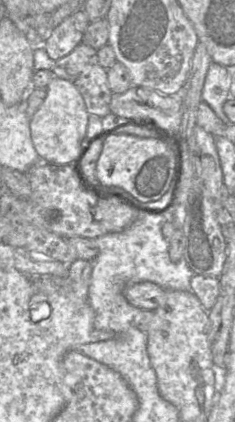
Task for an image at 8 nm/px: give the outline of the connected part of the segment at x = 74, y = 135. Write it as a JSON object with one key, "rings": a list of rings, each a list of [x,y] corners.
{"rings":[[[53,76],[48,83],[46,97],[30,118],[31,138],[42,162],[57,165],[71,164],[78,160],[83,147],[89,114],[84,100],[74,84]]]}

